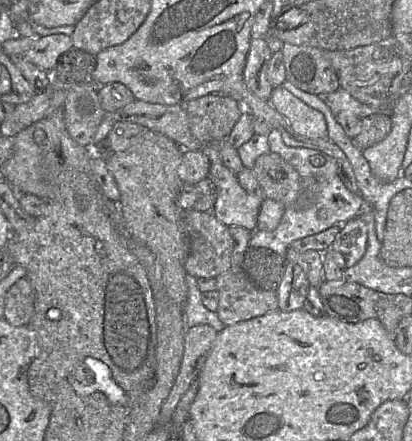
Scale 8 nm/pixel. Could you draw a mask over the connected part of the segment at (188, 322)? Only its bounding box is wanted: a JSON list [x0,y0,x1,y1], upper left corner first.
[183,275,226,333]

